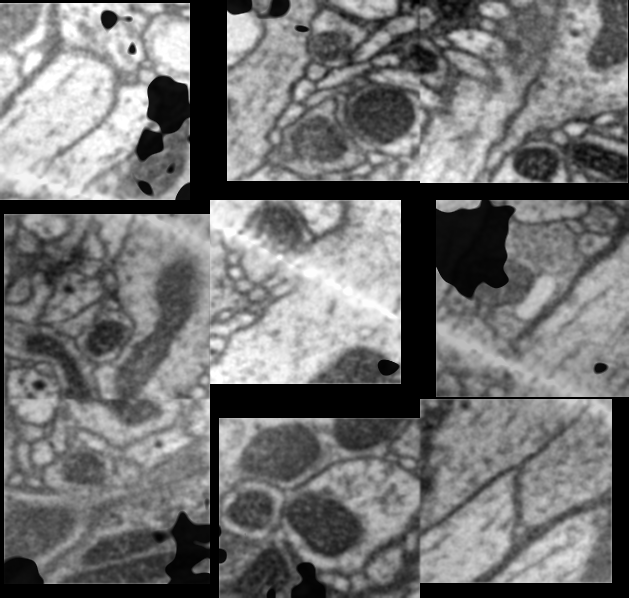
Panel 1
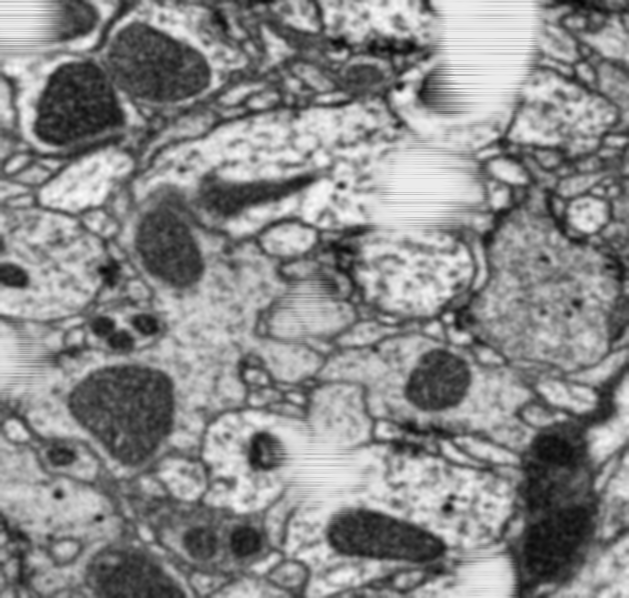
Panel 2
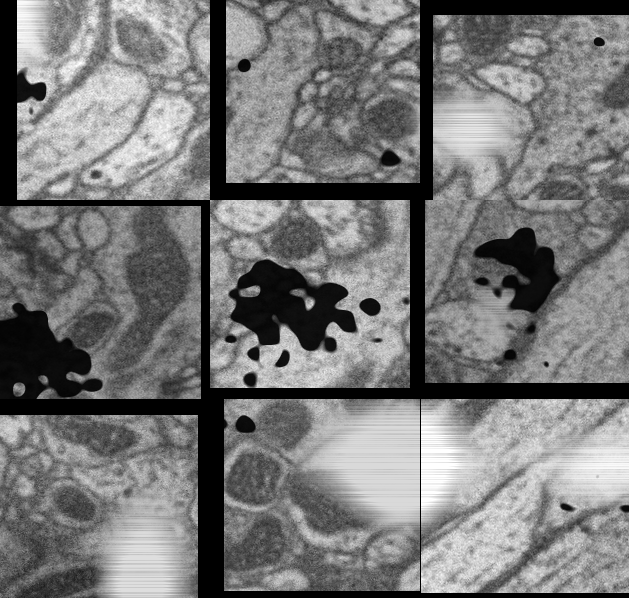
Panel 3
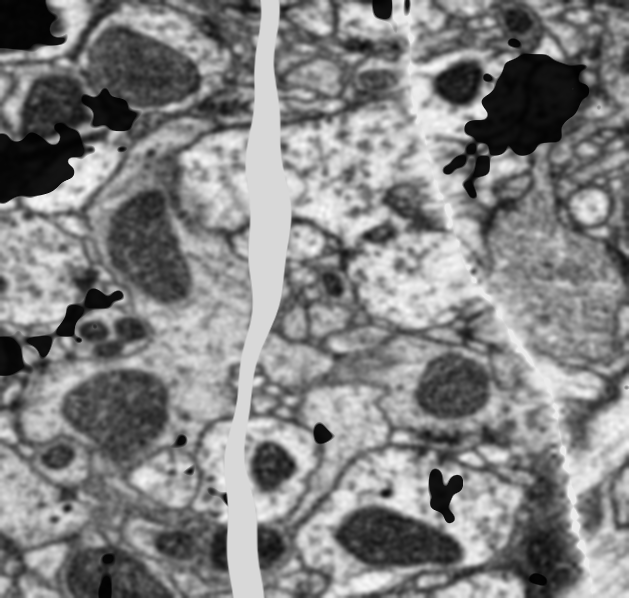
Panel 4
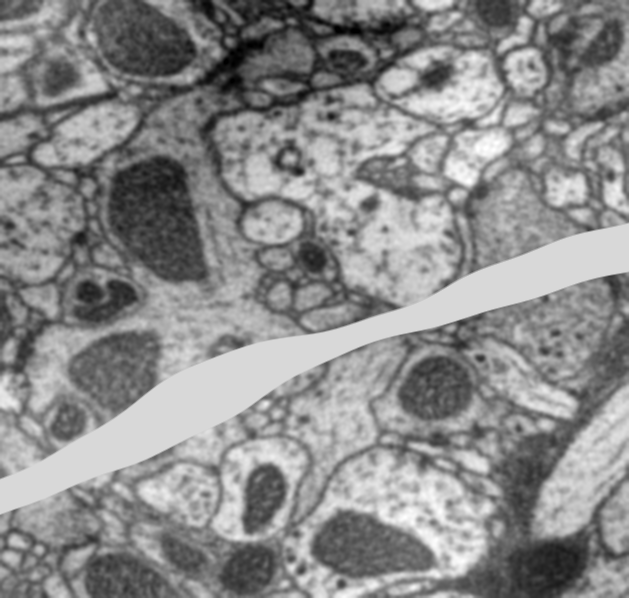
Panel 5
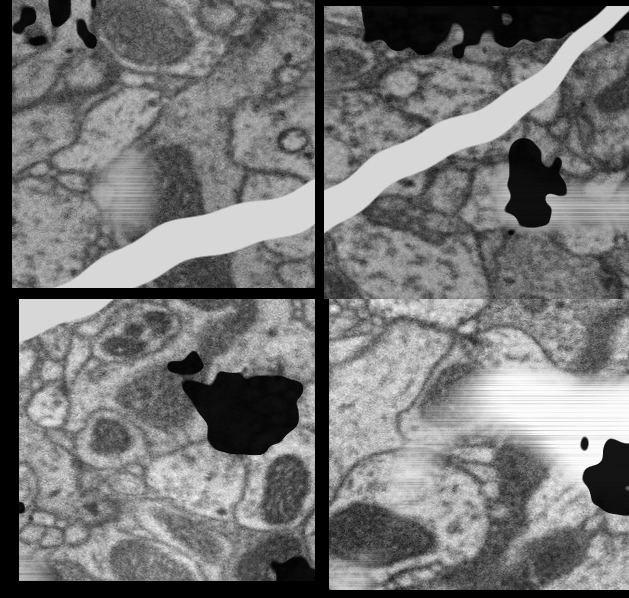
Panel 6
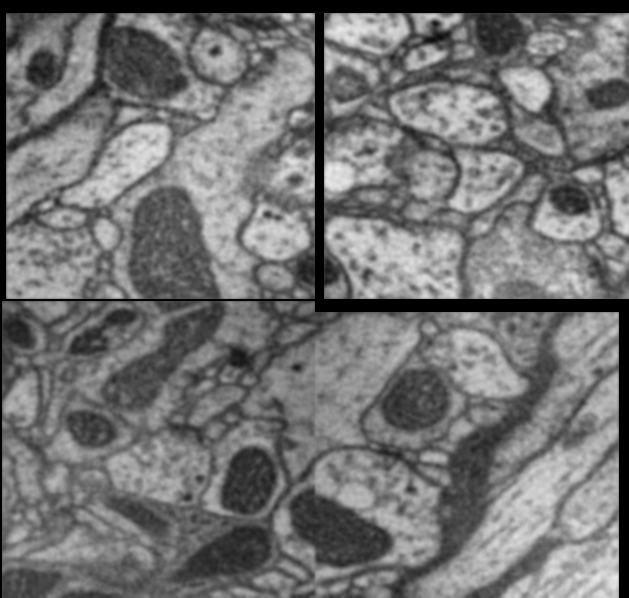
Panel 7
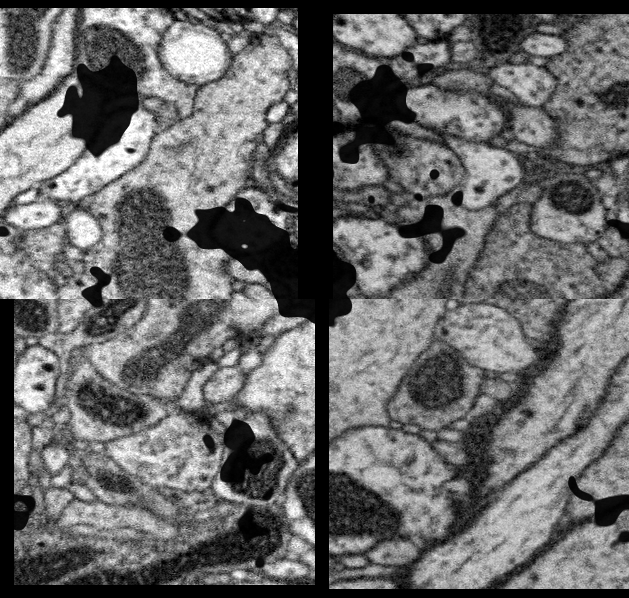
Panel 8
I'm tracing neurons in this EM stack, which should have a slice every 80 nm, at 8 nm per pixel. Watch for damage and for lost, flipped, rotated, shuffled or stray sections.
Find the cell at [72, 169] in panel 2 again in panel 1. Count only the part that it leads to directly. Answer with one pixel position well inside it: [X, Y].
[138, 108]

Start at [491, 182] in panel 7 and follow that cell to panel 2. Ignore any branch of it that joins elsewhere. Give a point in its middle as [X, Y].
[512, 172]

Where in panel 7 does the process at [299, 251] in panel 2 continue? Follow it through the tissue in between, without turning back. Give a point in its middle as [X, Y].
[279, 234]

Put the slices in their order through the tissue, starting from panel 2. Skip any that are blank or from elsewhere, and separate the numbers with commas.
2, 4, 5, 6, 7, 8, 3, 1

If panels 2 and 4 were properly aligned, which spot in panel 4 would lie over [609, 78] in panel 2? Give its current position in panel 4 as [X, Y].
[621, 71]

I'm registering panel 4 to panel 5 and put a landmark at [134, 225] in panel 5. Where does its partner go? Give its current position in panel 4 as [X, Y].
[127, 258]

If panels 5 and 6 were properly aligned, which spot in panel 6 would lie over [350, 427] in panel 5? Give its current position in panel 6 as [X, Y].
[374, 433]

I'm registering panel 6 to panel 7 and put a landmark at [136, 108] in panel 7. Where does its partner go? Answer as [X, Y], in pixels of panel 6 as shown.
[132, 66]

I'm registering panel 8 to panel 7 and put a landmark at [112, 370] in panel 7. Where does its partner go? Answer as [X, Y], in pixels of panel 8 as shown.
[123, 355]

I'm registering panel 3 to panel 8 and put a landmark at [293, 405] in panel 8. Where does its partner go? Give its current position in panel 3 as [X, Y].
[294, 412]

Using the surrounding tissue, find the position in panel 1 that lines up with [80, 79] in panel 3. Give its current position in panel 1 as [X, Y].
[36, 79]

